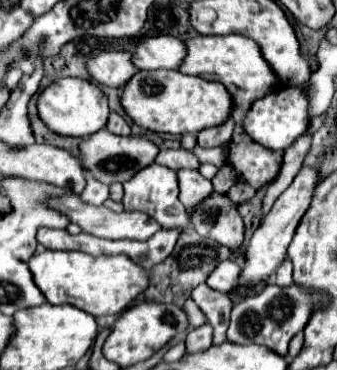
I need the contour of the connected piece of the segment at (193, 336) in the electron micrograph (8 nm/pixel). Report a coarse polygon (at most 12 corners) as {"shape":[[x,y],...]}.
{"shape":[[209,323],[189,331],[185,353],[211,347],[213,329]]}

